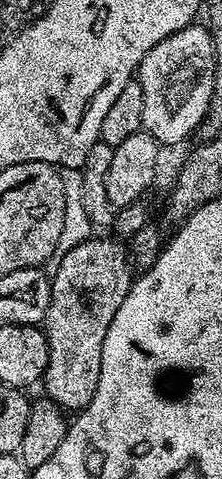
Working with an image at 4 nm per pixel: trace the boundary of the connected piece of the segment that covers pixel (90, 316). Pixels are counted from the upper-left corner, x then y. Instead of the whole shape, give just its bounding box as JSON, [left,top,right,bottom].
[43,237,135,413]

